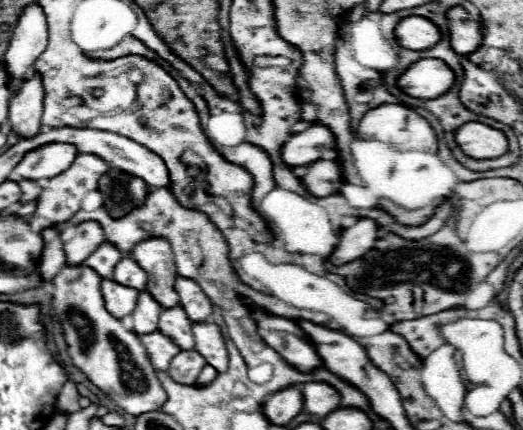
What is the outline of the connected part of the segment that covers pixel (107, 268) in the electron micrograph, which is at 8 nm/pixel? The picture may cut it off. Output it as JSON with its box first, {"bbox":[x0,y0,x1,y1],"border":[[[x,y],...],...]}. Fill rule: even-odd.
{"bbox":[85,243,121,279],"border":[[[103,243],[101,249],[97,249],[97,253],[89,257],[89,261],[85,261],[85,265],[91,267],[101,279],[111,279],[119,259],[121,259],[121,253],[117,253],[117,249],[109,249],[109,245]]]}

